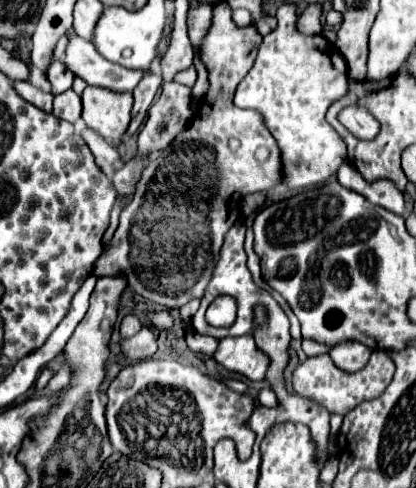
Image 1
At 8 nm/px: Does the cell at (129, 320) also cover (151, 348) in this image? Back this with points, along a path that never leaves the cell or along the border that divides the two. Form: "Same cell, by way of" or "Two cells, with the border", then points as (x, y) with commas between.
Two cells, with the border (122, 338), (130, 338), (134, 335), (137, 335), (142, 330), (144, 323)

